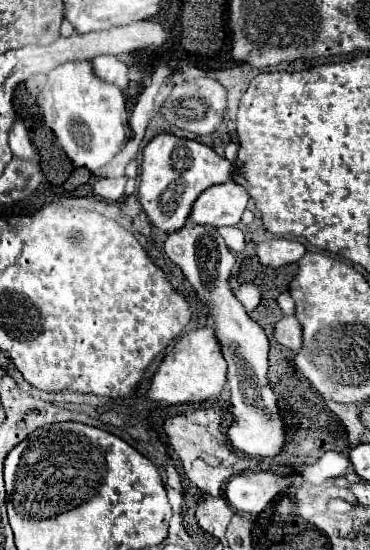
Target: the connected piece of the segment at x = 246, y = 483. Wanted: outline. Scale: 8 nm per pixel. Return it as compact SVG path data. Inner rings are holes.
M272 470L238 474L228 482L226 498L240 512L260 514L286 486L288 480Z

